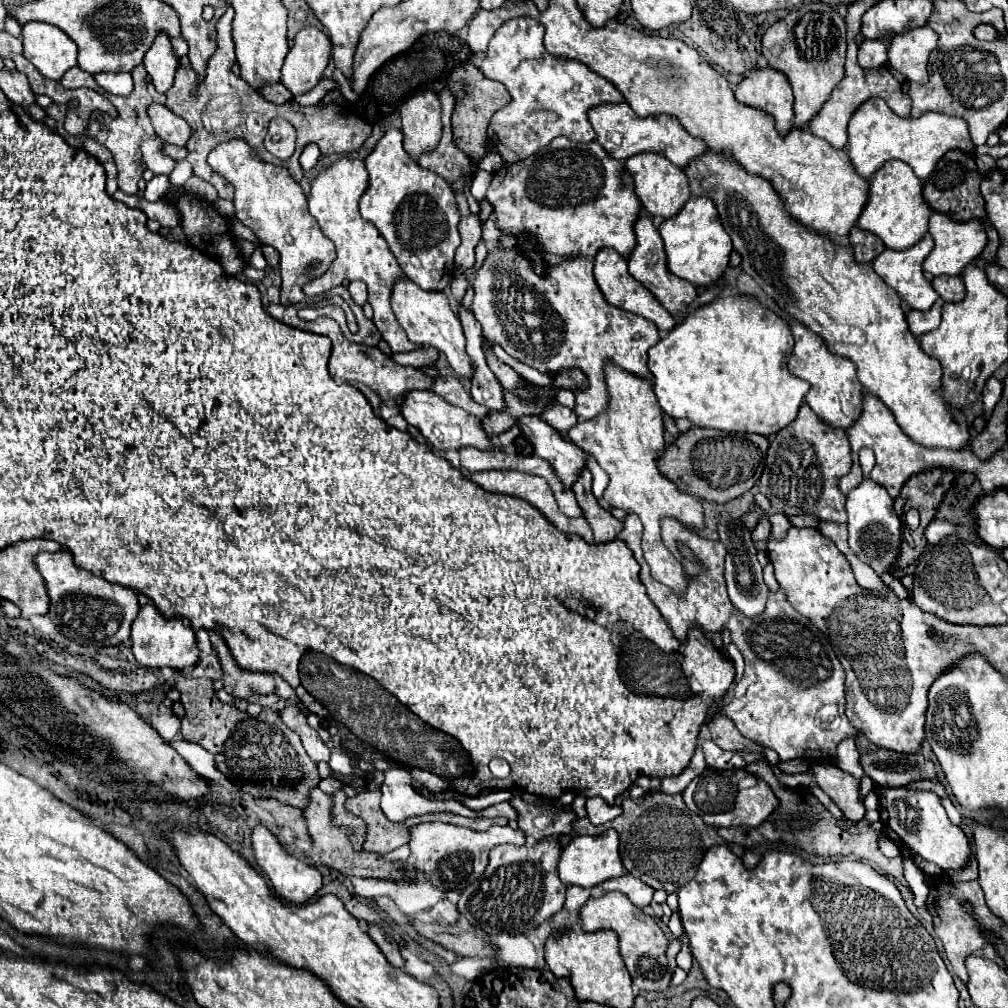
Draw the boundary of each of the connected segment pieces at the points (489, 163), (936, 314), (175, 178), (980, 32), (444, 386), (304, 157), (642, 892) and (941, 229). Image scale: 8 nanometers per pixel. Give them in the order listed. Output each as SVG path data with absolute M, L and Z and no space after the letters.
M487 152L487 156L477 164L477 168L493 174L493 172L497 172L497 168L501 168L501 164L503 164L503 160L501 160L499 154L489 154L489 152Z
M939 298L933 308L929 312L917 312L917 310L911 310L907 314L907 322L909 322L909 330L913 332L915 338L935 330L941 322L941 306L943 306L943 300Z
M177 160L173 172L169 174L169 180L171 180L171 184L179 184L181 186L181 184L185 184L189 180L191 174L193 174L191 164L187 160Z
M979 24L973 34L977 36L977 40L997 40L1001 38L1001 34L991 26L991 24Z
M435 376L431 390L435 394L439 394L441 398L445 398L449 404L463 408L465 412L469 412L469 414L473 414L477 418L483 418L489 412L489 408L483 408L481 404L477 404L471 398L471 394L465 390L461 380L455 378L455 376Z
M309 144L309 146L303 150L303 154L301 154L301 166L303 166L303 170L307 172L307 170L315 168L317 160L319 160L319 148L317 148L315 144Z
M625 874L621 878L609 878L607 882L601 882L597 884L593 890L591 890L591 896L597 898L601 894L607 894L607 892L613 892L613 890L619 890L623 894L629 896L629 900L637 906L637 908L645 908L651 900L653 900L653 888L649 888L647 884L643 884L641 880Z
M933 212L929 218L929 234L935 240L935 248L923 262L923 270L933 274L933 276L959 276L967 264L971 264L985 248L987 244L987 234L985 226L979 220L969 220L969 222L953 222L949 216L941 212Z

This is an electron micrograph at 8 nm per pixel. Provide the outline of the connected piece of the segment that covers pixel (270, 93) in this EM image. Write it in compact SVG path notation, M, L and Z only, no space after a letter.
M281 82L271 84L271 86L265 86L265 88L261 90L261 94L263 94L263 98L267 98L267 100L273 102L273 104L285 104L285 102L293 100L293 94L291 94Z

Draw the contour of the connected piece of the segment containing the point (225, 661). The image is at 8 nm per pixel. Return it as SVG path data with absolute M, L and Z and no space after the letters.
M209 630L209 638L211 644L221 660L223 666L223 686L229 694L239 696L239 698L249 698L251 692L257 692L259 696L267 696L273 694L275 684L273 684L273 674L269 672L249 672L237 666L237 662L233 660L225 640L221 634Z

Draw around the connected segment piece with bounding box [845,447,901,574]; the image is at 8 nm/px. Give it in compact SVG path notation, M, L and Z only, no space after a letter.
M863 447L859 451L859 461L862 472L865 475L861 486L853 488L847 492L847 528L849 528L849 546L853 552L867 562L877 574L887 572L893 564L895 558L899 556L899 544L901 544L901 520L893 510L893 498L885 492L883 486L873 482L868 478L876 461L873 451L869 447Z

